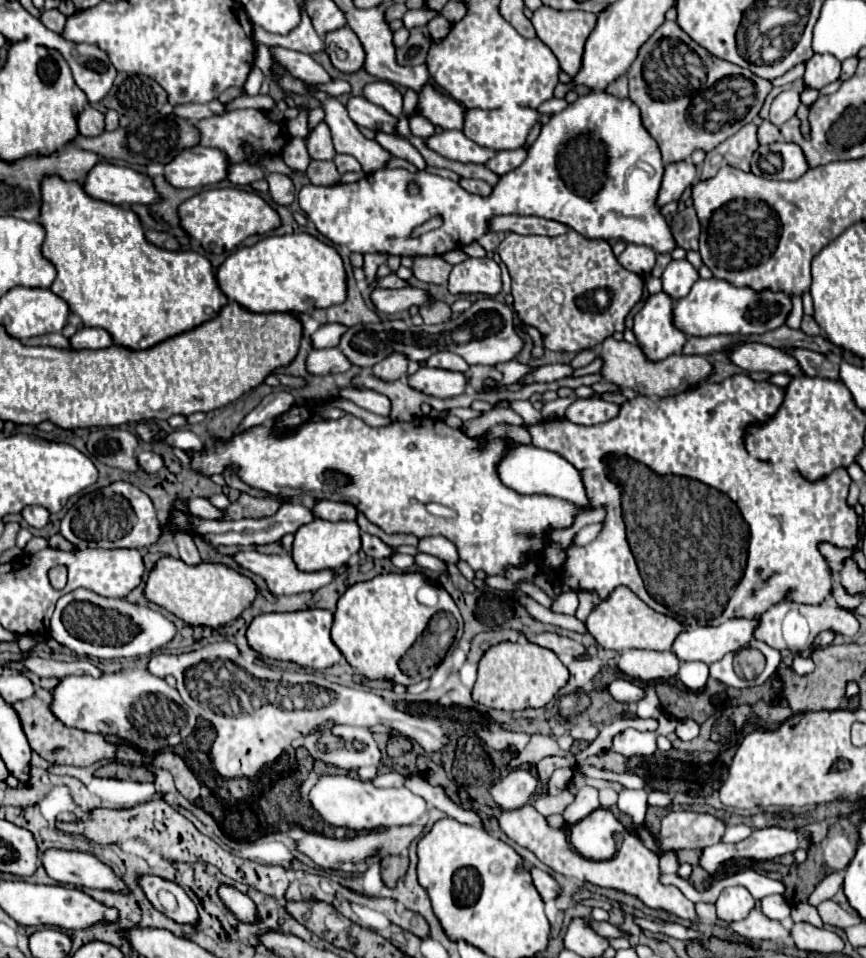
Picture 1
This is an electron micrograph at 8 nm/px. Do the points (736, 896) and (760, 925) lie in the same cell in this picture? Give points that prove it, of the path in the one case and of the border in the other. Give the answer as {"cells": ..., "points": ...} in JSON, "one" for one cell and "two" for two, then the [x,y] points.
{"cells":"two","points":[[723,923],[738,923],[740,920],[745,920],[750,915],[750,912],[756,908]]}

